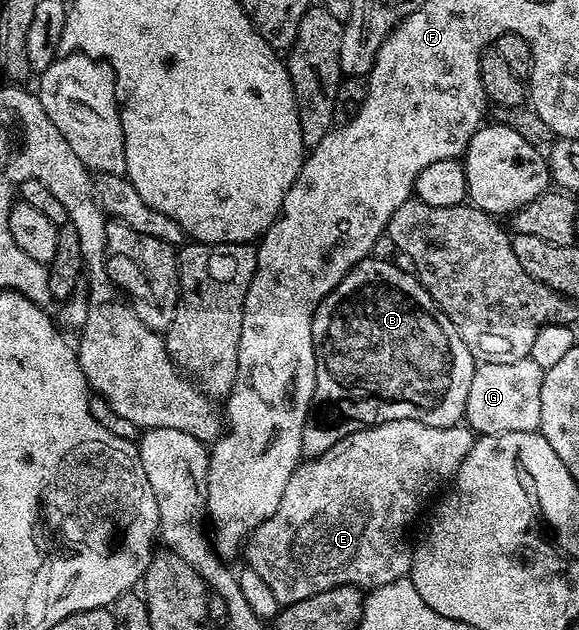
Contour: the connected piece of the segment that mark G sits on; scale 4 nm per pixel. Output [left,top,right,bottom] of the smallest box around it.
[465,360,544,435]

